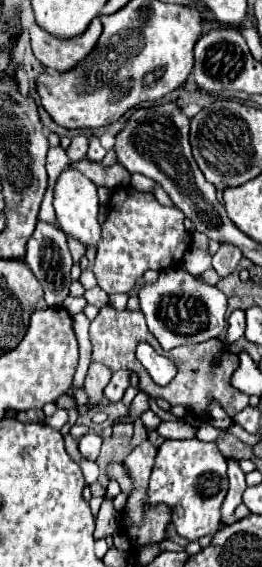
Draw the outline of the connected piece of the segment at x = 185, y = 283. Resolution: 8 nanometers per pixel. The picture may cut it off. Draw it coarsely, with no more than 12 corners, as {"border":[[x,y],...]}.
{"border":[[183,269],[139,291],[163,349],[219,337],[227,297]]}

